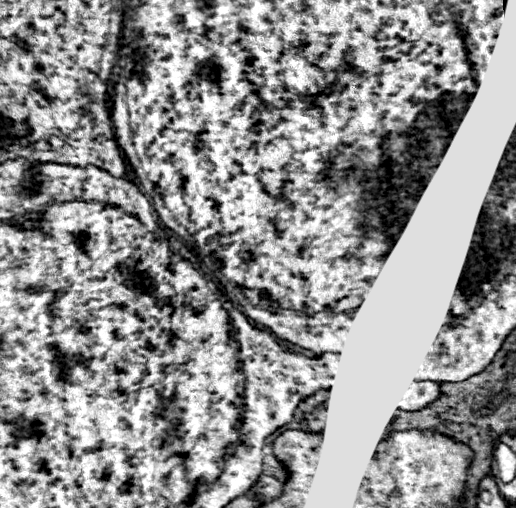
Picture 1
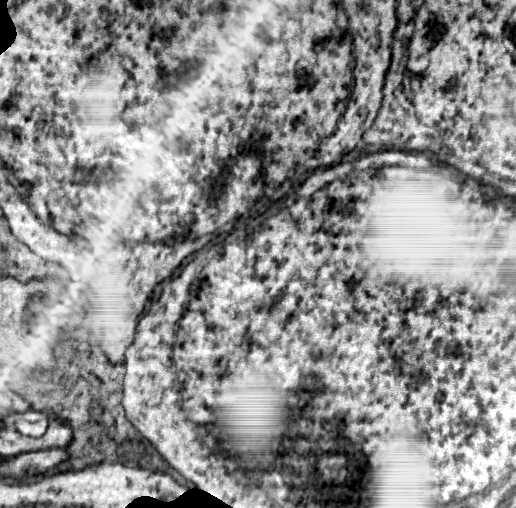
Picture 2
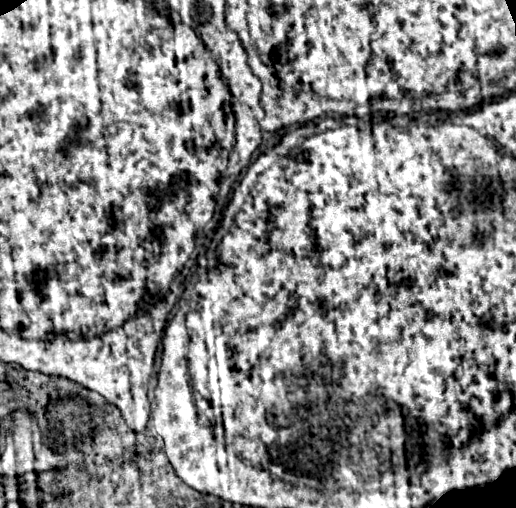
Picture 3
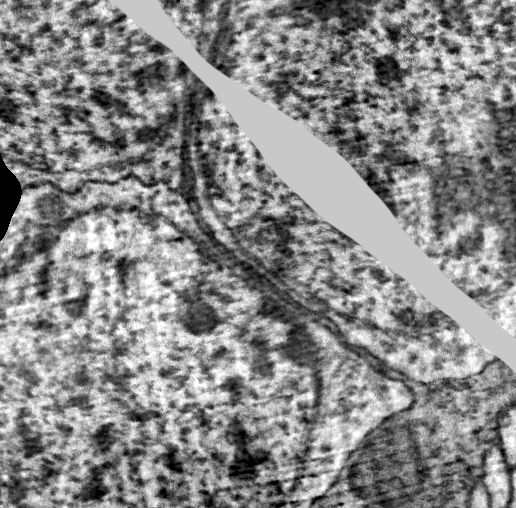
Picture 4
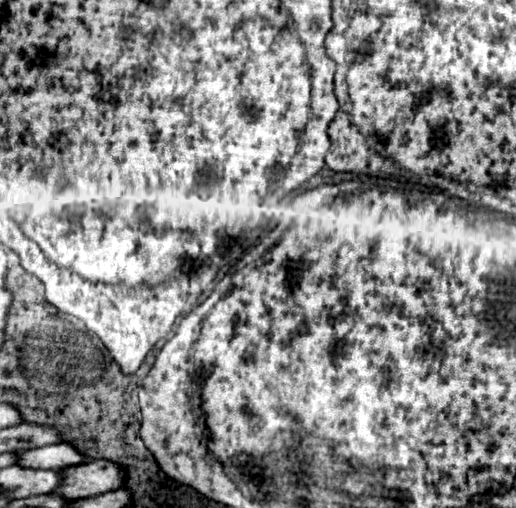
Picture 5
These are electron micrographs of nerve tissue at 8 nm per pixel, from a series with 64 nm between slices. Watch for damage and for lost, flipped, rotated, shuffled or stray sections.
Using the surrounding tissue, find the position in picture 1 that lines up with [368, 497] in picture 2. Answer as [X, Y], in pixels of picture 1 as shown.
[460, 101]

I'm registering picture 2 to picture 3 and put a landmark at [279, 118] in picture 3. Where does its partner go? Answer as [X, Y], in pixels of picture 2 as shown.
[382, 136]

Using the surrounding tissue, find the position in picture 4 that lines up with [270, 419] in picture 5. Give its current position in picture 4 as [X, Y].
[465, 225]

